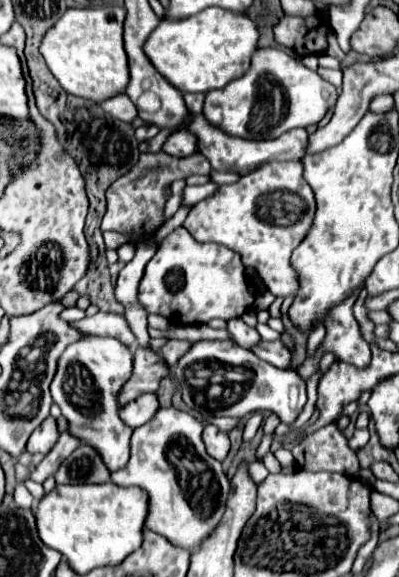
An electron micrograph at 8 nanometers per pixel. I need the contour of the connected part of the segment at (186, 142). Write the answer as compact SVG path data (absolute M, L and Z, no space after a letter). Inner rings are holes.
M177 130L177 132L169 134L169 138L165 140L163 152L171 154L171 156L189 156L189 154L197 152L195 136L185 130Z

